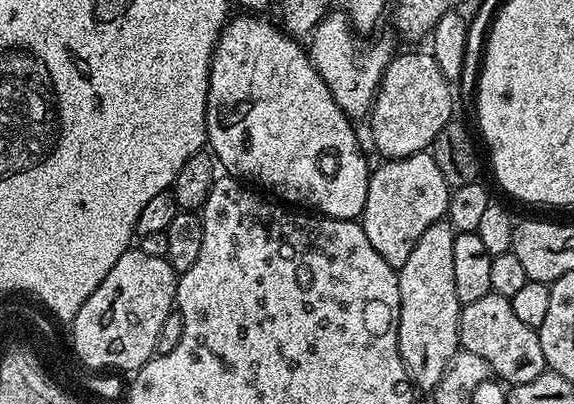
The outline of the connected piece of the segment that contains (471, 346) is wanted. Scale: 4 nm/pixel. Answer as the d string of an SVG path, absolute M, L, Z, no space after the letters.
M492 294L479 298L479 302L464 305L461 310L460 347L471 354L479 354L483 362L487 362L492 375L502 376L509 386L531 382L547 370L543 358L543 346L537 337L538 329L526 326L511 310L511 302L507 296Z

